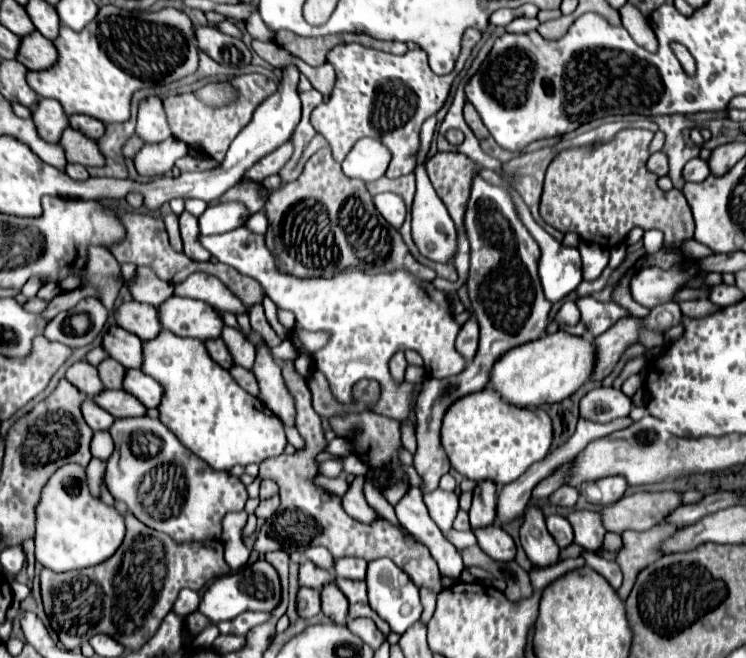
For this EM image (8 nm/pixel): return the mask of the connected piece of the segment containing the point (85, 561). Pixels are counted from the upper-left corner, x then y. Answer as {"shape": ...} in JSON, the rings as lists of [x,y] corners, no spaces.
{"shape":[[[66,464],[48,480],[36,516],[36,560],[54,572],[70,572],[102,564],[124,542],[124,518],[116,508],[90,496],[84,468],[78,464]]]}

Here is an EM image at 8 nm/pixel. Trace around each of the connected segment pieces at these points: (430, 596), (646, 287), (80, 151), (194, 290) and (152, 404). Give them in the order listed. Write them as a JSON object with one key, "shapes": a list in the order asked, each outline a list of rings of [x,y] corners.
{"shapes":[[[[420,588],[420,598],[422,598],[422,606],[424,606],[424,612],[422,612],[422,620],[428,622],[434,614],[434,608],[436,608],[436,592],[428,590],[428,588]]],[[[646,268],[632,276],[630,296],[638,304],[646,308],[654,308],[658,304],[668,302],[678,292],[678,288],[694,274],[696,268],[690,268],[690,272],[680,272],[680,270],[662,272],[658,268]]],[[[68,128],[62,134],[60,146],[66,150],[68,162],[78,162],[78,164],[82,164],[86,168],[90,168],[90,166],[106,166],[106,160],[102,156],[96,140],[86,138],[82,132],[78,132],[74,128]]],[[[202,272],[188,276],[182,284],[178,284],[174,288],[174,294],[208,302],[220,314],[222,312],[234,312],[234,314],[246,312],[246,308],[240,304],[240,300],[216,276],[208,276]]],[[[128,370],[124,378],[124,390],[136,396],[146,408],[158,408],[164,396],[164,388],[142,370]]]]}

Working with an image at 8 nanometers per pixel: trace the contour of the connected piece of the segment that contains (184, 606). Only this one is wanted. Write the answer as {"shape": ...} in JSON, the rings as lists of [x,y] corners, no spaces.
{"shape":[[[182,590],[172,610],[174,610],[178,616],[186,618],[188,614],[196,612],[198,606],[200,606],[200,596],[198,596],[198,592],[194,592],[194,590]]]}

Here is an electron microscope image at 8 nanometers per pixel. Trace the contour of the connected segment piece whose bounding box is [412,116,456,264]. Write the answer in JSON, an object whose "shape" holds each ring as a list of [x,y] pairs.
{"shape":[[[430,116],[424,126],[422,126],[422,144],[420,144],[420,152],[418,152],[418,164],[416,164],[416,198],[414,198],[414,204],[412,204],[412,238],[420,250],[422,256],[426,256],[428,260],[434,260],[434,262],[452,262],[454,254],[456,254],[456,228],[454,228],[454,222],[446,210],[446,206],[442,204],[442,200],[436,196],[428,176],[426,176],[426,170],[424,170],[424,156],[430,148],[430,140],[432,140],[432,134],[434,134],[434,126],[436,126],[436,116]]]}

